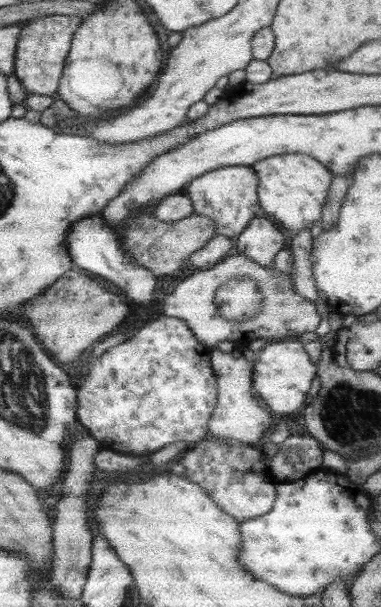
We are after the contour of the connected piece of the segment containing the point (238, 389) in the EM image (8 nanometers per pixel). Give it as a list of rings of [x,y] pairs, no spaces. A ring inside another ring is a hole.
[[[210,348],[209,362],[215,375],[216,403],[211,411],[208,427],[211,436],[224,440],[235,441],[238,444],[260,447],[265,441],[267,430],[271,428],[277,417],[265,408],[252,392],[252,363],[255,354],[252,351],[233,350],[231,353]]]

